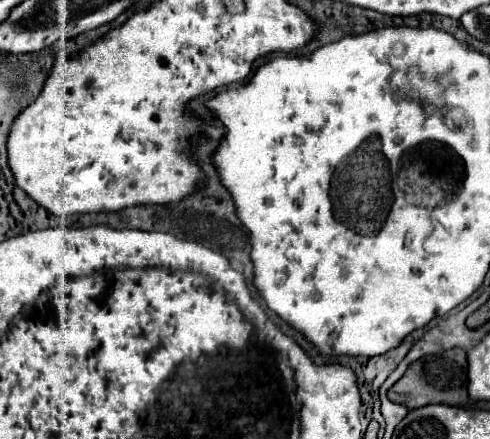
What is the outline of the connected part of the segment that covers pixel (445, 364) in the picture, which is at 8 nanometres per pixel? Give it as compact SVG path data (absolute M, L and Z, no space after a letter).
M450 349L442 355L422 357L408 367L404 377L388 389L388 399L402 403L408 409L418 409L430 403L446 403L456 407L466 407L470 403L468 395L468 355L464 349Z

